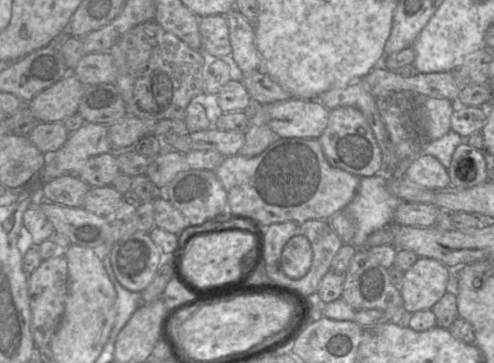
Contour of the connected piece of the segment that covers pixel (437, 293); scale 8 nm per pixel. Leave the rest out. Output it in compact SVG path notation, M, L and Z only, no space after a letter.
M419 257L412 267L404 272L403 282L399 288L404 309L411 314L431 309L448 291L450 276L451 269L440 261Z

